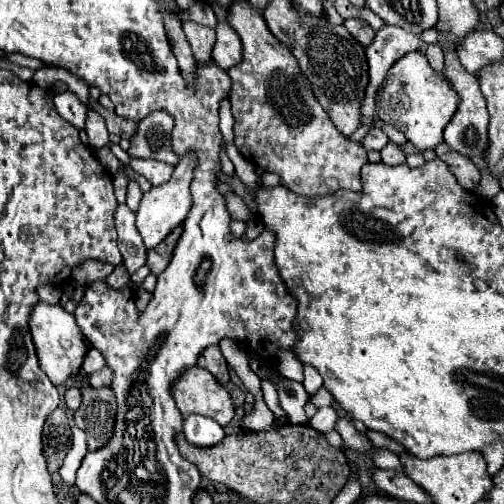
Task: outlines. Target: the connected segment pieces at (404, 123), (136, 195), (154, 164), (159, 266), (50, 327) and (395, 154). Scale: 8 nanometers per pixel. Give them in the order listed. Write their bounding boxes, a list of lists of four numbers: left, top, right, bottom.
[[377,51,459,151],[127,179,141,211],[129,157,173,185],[147,225,183,275],[29,301,87,385],[381,141,405,165]]

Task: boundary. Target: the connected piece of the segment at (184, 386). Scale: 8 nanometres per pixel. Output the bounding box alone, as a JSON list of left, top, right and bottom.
[173,367,235,427]

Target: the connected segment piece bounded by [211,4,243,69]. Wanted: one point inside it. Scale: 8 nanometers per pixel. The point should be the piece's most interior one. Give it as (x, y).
(227, 52)

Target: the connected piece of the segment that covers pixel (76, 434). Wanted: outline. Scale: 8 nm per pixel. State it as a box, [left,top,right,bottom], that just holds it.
[59,427,87,485]

